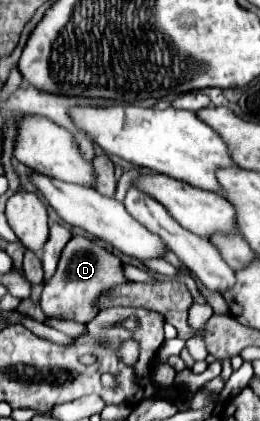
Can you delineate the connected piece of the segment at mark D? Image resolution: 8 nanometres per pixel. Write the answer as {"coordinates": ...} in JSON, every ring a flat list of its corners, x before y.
{"coordinates":[[75,236,73,242,67,244,67,250,63,250,63,256,59,260,59,270,55,276,45,284,43,296,41,296,41,308,47,318,61,316,65,320,77,320,77,322,89,322,95,314,95,300,111,290,113,286,125,282,121,262,115,254,107,252,103,246,83,238]]}

